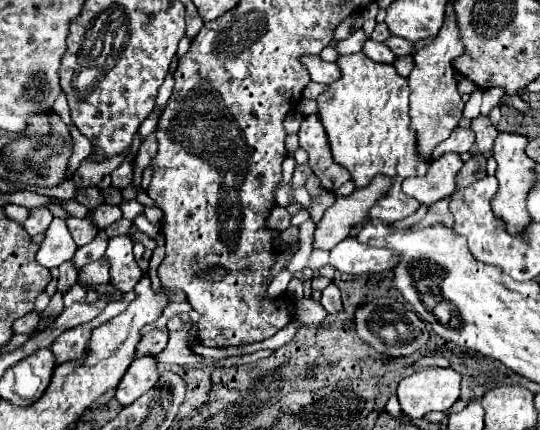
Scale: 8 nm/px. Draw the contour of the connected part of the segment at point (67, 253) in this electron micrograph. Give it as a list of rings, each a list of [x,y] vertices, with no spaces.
[[[53,218],[51,226],[47,228],[45,240],[37,252],[37,262],[45,268],[57,268],[65,260],[71,260],[77,250],[77,244],[71,238],[67,222],[61,218]]]

